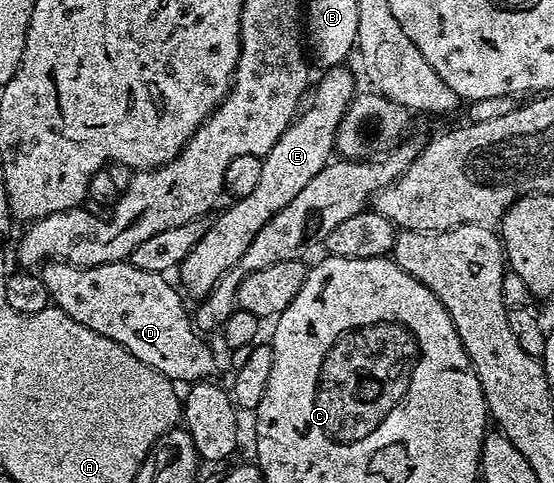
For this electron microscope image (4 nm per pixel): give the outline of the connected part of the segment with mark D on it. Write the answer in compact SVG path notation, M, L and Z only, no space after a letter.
M128 260L99 264L97 268L80 268L77 264L67 262L48 262L39 269L38 275L44 279L51 303L55 307L74 318L74 322L84 324L90 330L122 345L129 354L138 358L138 362L150 366L159 375L167 376L173 382L199 382L213 375L211 372L216 368L216 356L212 353L211 346L200 340L201 333L194 327L189 311L188 314L184 311L176 294L177 287L174 284L172 286L167 275L138 270L138 266Z

